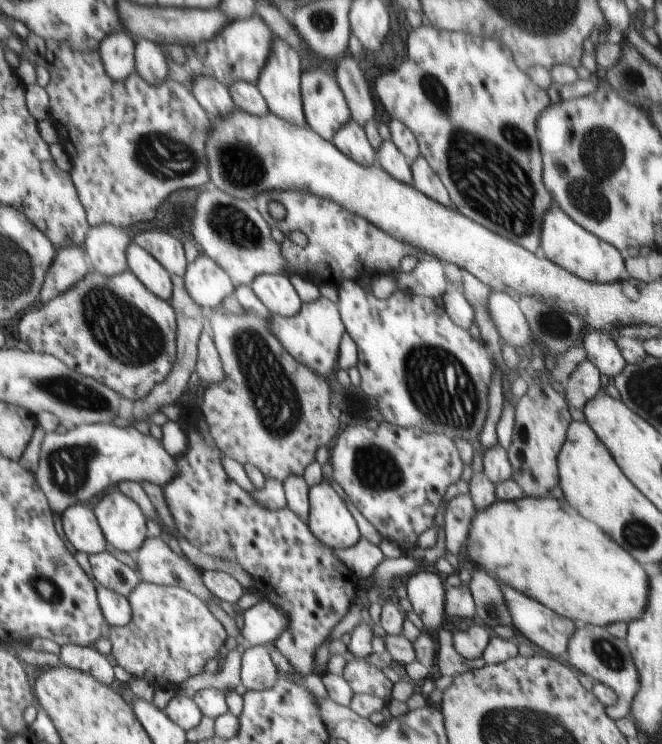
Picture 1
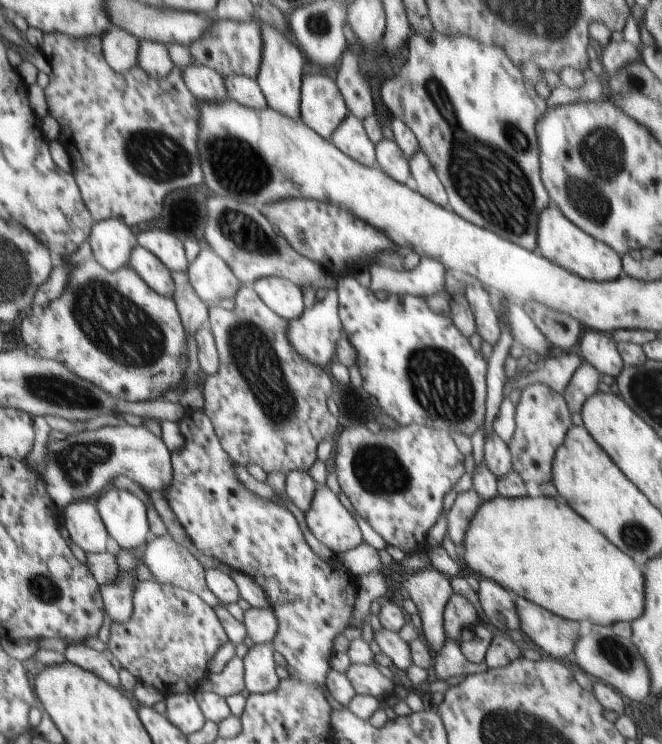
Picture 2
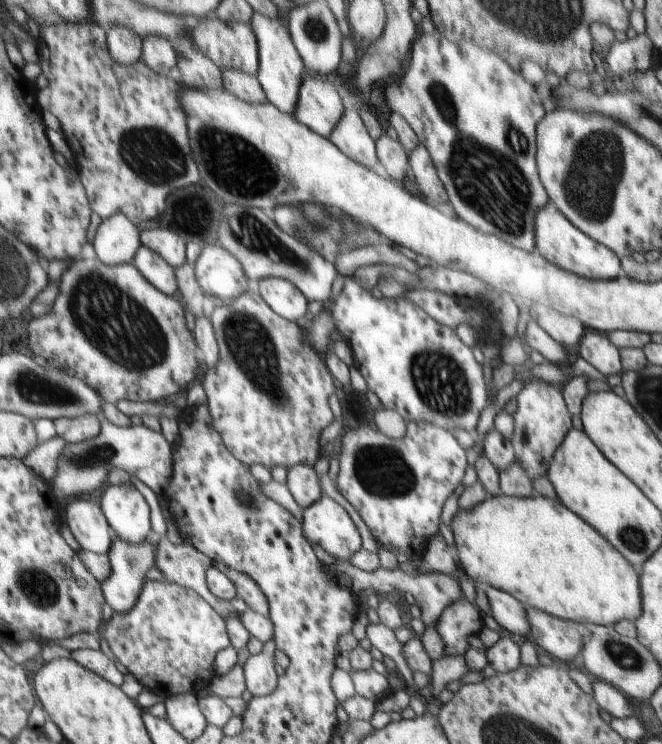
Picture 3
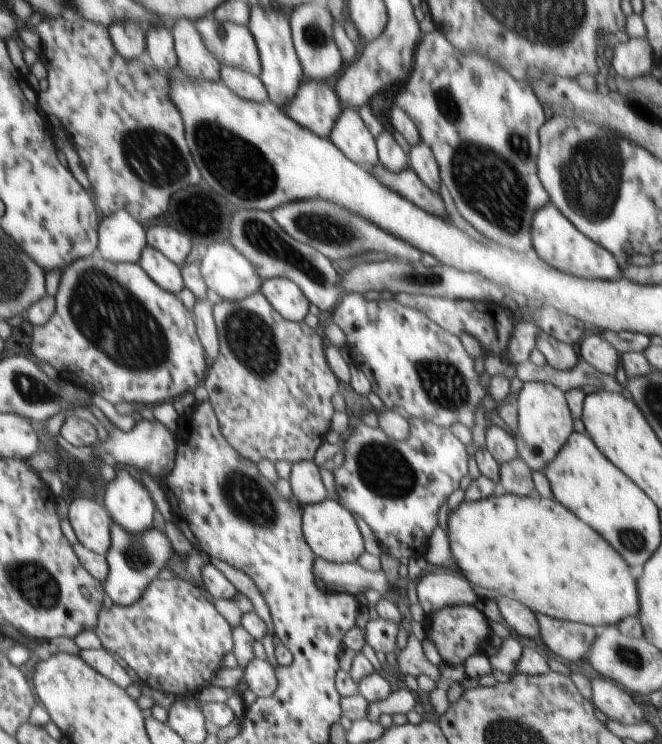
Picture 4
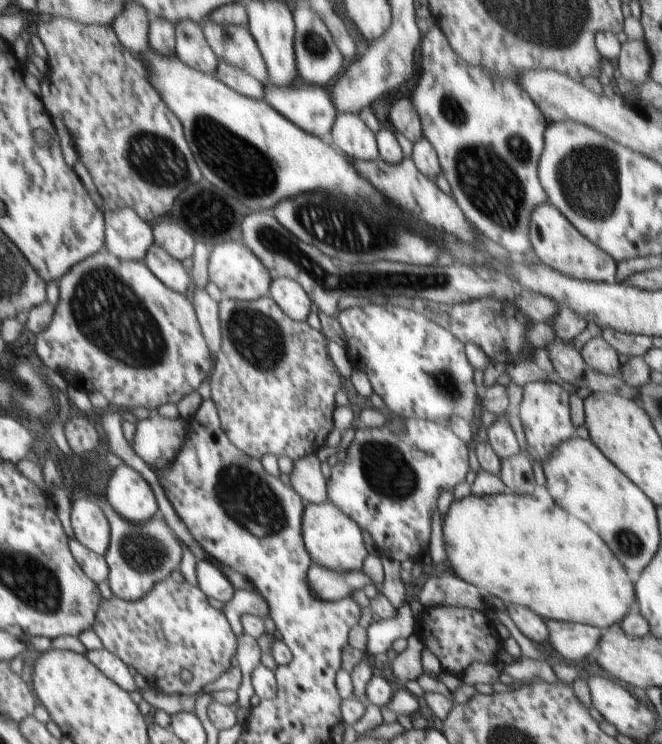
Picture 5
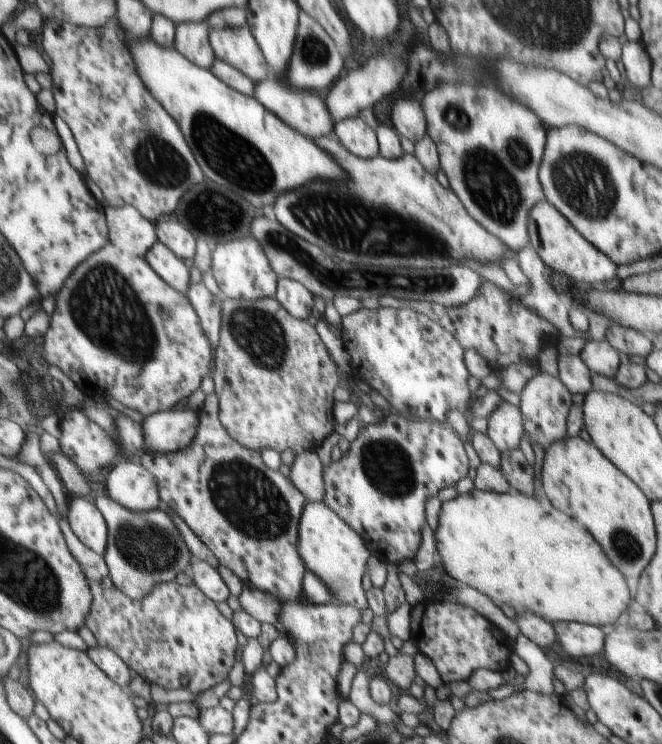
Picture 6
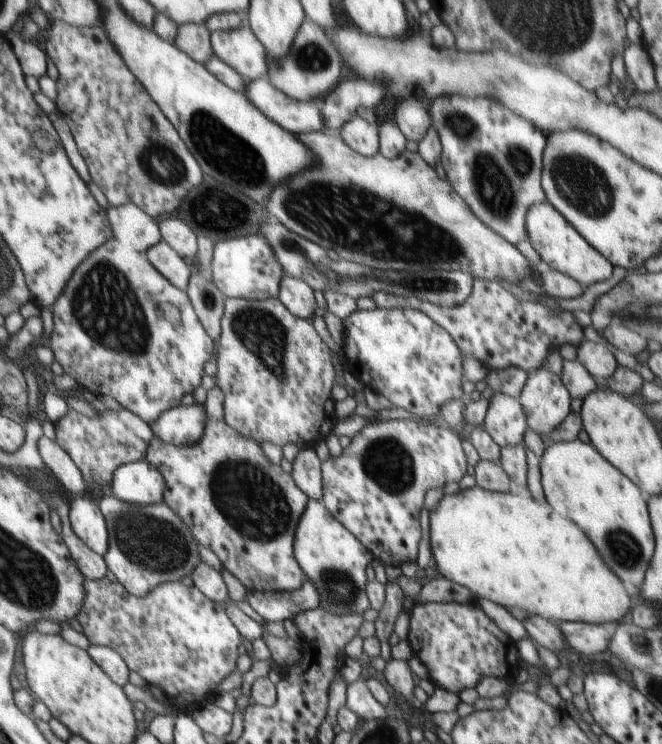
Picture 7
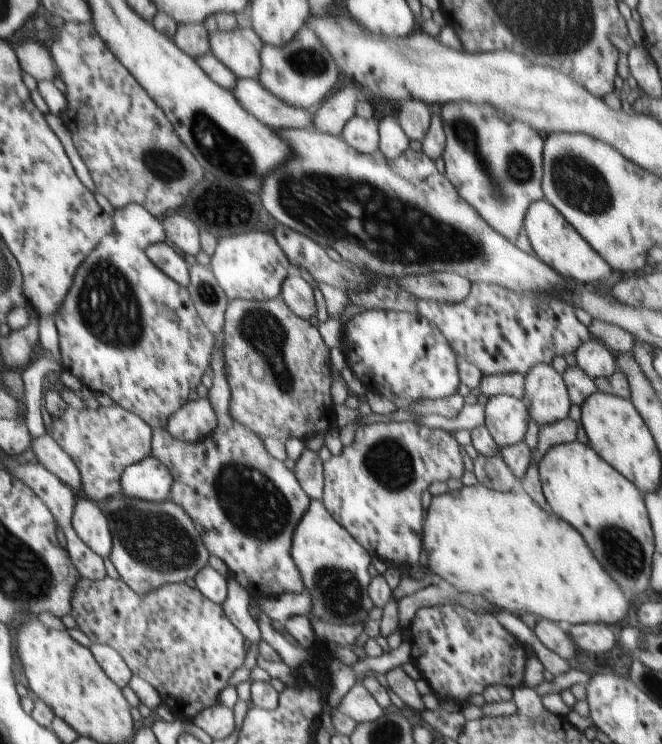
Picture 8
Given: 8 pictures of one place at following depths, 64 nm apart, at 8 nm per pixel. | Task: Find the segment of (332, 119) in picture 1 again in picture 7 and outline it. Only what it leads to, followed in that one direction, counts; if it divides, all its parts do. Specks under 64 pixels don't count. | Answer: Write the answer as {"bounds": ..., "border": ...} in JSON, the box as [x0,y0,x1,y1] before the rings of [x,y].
{"bounds":[245,77,327,132],"border":[[[269,77],[249,81],[245,93],[262,113],[278,122],[290,132],[314,132],[324,130],[327,122],[316,102],[298,102],[280,92]]]}

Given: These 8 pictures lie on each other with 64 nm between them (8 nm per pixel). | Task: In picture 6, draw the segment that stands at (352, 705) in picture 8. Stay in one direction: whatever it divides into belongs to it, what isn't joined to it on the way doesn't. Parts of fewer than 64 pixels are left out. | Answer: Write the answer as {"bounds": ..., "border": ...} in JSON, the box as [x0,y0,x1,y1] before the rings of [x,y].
{"bounds":[347,668,400,724],"border":[[[364,668],[358,669],[354,681],[351,685],[350,694],[347,700],[354,704],[361,714],[368,714],[374,716],[379,722],[390,724],[390,722],[397,722],[400,720],[398,715],[392,711],[388,705],[380,705],[372,700],[369,690],[370,676],[366,674]]]}

